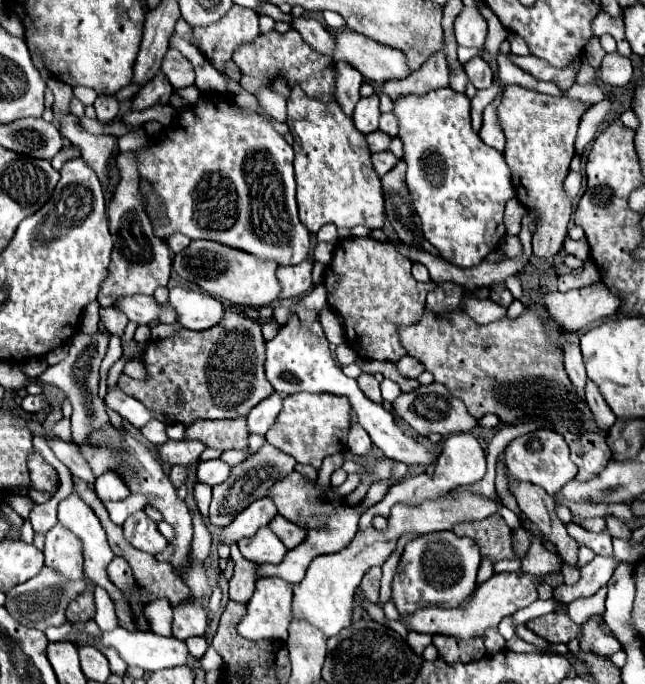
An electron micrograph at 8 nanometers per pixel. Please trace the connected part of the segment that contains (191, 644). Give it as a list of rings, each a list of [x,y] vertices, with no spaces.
[[[189,637],[185,643],[187,643],[189,653],[191,653],[193,657],[197,657],[197,659],[201,659],[201,657],[205,655],[205,651],[207,651],[207,641],[205,641],[205,637]]]

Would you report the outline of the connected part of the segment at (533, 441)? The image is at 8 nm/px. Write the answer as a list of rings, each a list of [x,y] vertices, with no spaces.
[[[537,429],[533,433],[521,435],[509,443],[505,449],[505,465],[513,477],[519,481],[529,481],[543,487],[549,495],[557,493],[561,485],[571,481],[577,475],[577,465],[569,459],[569,447],[559,433],[551,429]]]

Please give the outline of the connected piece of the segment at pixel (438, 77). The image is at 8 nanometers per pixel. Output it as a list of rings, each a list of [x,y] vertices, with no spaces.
[[[445,51],[435,53],[429,57],[417,71],[413,71],[409,77],[401,81],[389,81],[389,85],[383,85],[383,93],[387,93],[393,101],[405,93],[417,93],[425,95],[433,89],[449,87],[449,77],[451,77],[451,67],[447,61]]]

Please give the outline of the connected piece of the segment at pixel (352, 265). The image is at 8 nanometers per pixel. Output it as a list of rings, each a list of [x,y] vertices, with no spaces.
[[[351,237],[351,239],[337,241],[333,259],[325,269],[327,301],[343,317],[347,345],[351,349],[355,349],[359,357],[379,359],[379,361],[399,361],[405,355],[405,349],[399,345],[397,325],[411,325],[413,321],[421,319],[421,313],[425,311],[425,295],[431,289],[431,283],[419,283],[413,279],[411,265],[413,265],[413,261],[407,259],[391,241],[381,243],[371,237],[363,237],[363,239]]]

